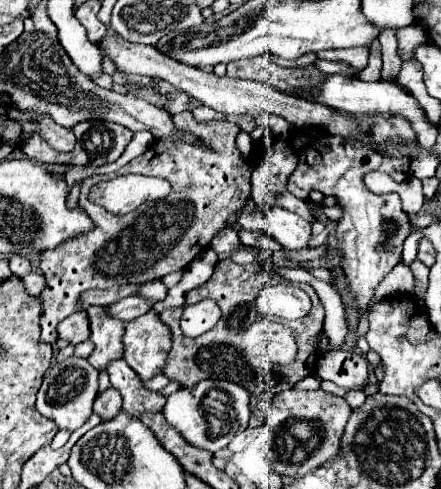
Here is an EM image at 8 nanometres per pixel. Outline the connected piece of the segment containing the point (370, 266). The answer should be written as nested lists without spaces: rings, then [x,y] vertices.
[[[353,114],[351,118],[361,124],[361,132],[355,136],[327,136],[325,140],[317,142],[307,134],[295,134],[291,138],[291,146],[299,156],[299,166],[287,182],[287,190],[303,200],[309,196],[311,190],[319,190],[325,196],[333,196],[337,200],[337,206],[343,210],[341,218],[333,222],[337,236],[337,252],[341,256],[341,270],[347,288],[353,294],[361,314],[367,310],[373,292],[381,284],[381,280],[393,270],[395,264],[401,262],[403,242],[411,234],[411,222],[409,216],[401,210],[399,194],[391,192],[377,196],[367,190],[363,182],[363,176],[373,170],[389,174],[395,182],[405,182],[409,178],[411,158],[407,154],[401,158],[385,156],[377,148],[383,146],[383,142],[411,146],[417,142],[417,134],[411,122],[407,122],[403,116],[389,116],[389,120],[383,120],[383,116],[387,114]]]

